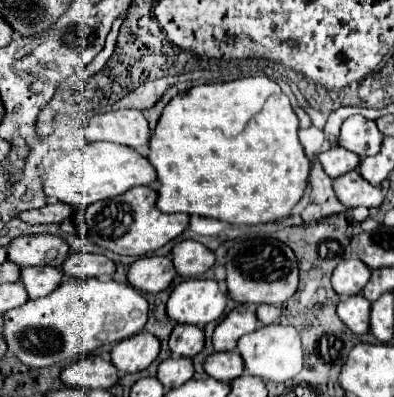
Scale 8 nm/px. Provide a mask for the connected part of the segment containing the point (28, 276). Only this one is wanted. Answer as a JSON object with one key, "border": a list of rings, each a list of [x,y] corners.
{"border":[[[53,266],[23,268],[21,282],[25,284],[29,298],[41,298],[51,294],[63,282],[63,272]]]}

